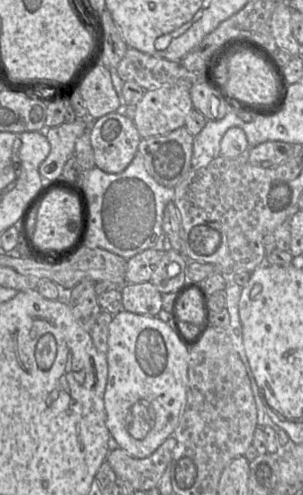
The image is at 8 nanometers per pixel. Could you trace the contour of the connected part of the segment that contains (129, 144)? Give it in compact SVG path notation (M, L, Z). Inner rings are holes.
M113 112L91 123L90 139L96 167L118 174L130 165L142 138L132 119Z

